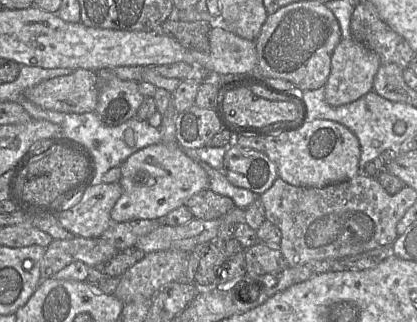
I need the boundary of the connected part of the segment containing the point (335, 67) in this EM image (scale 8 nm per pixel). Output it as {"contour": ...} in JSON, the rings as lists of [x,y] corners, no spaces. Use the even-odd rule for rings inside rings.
{"contour":[[[353,37],[341,39],[331,56],[331,69],[325,83],[325,99],[331,106],[351,103],[373,90],[373,81],[381,65],[378,55]]]}

